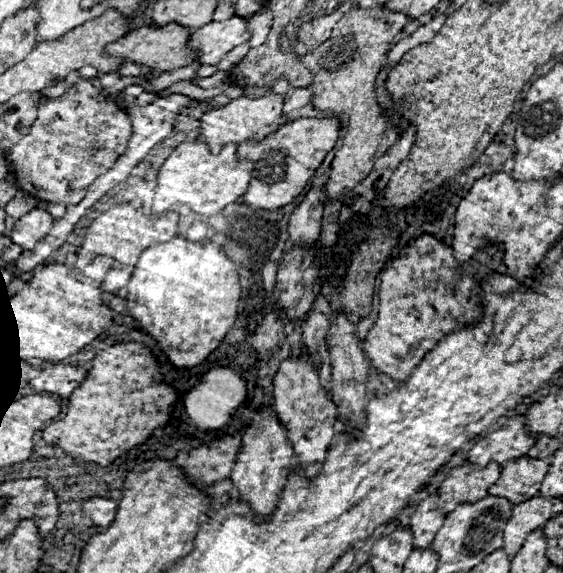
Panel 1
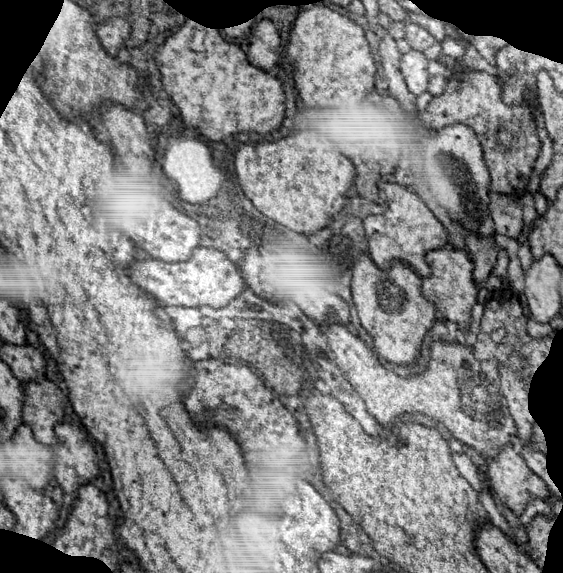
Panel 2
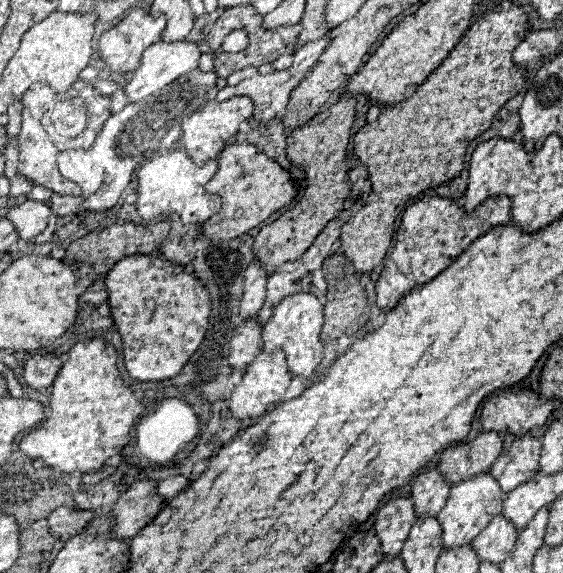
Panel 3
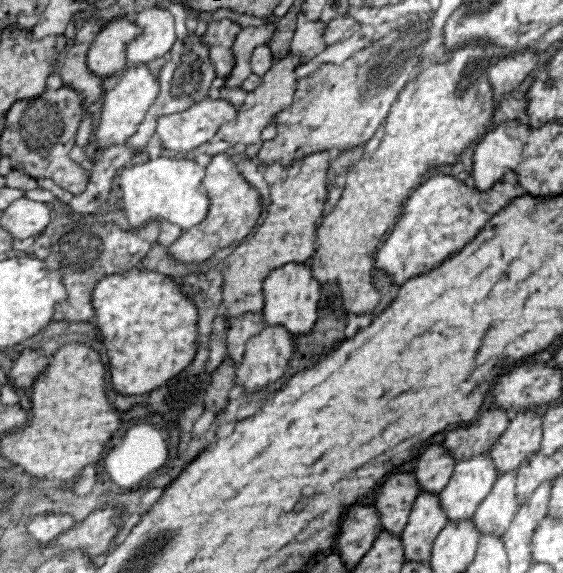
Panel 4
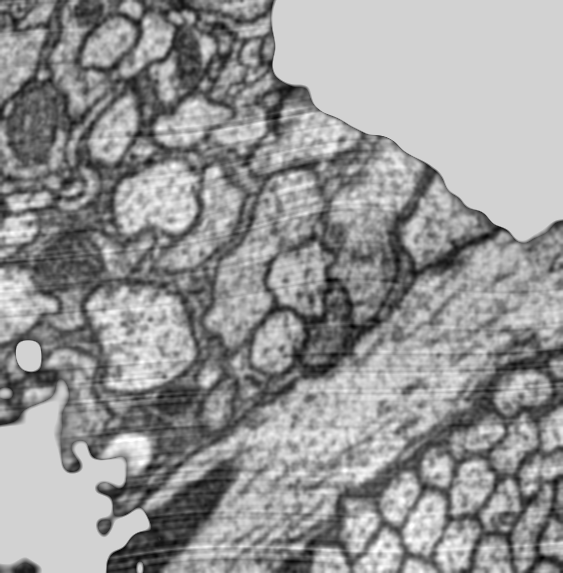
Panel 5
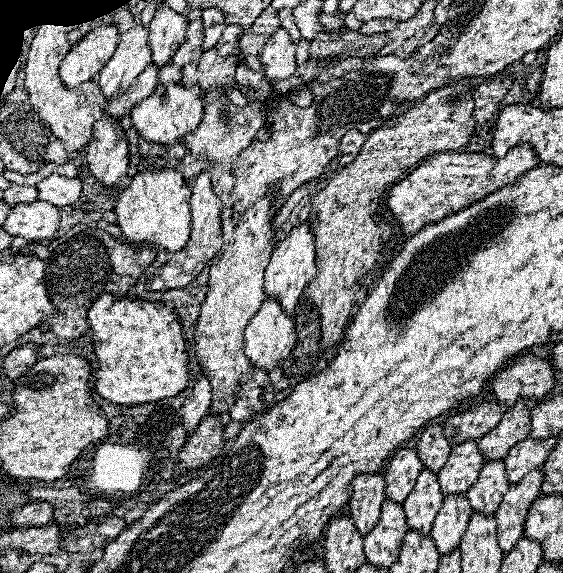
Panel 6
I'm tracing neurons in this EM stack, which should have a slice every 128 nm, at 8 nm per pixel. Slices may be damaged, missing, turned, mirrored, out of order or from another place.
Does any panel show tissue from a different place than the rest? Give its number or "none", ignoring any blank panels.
none

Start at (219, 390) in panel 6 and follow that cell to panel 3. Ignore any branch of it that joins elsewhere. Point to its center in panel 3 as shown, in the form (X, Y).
(319, 149)

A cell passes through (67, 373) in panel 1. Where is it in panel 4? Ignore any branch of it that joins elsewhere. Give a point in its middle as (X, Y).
(25, 369)

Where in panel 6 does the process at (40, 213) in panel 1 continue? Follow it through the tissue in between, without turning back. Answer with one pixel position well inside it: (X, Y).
(38, 221)

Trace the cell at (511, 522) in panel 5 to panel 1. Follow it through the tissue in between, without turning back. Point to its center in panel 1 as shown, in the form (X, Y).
(493, 572)

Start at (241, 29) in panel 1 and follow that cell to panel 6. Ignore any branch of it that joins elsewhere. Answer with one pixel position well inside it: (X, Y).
(110, 157)

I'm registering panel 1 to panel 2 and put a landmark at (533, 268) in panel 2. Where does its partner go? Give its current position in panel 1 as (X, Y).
(185, 63)

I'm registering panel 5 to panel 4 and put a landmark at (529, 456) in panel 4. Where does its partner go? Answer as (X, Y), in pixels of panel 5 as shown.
(529, 469)

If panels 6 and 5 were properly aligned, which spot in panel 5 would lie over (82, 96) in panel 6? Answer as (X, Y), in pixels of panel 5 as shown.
(87, 86)

